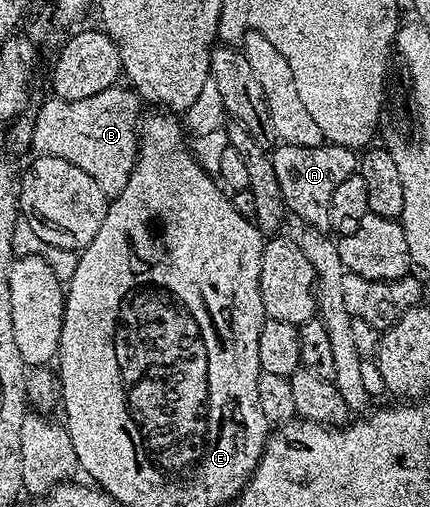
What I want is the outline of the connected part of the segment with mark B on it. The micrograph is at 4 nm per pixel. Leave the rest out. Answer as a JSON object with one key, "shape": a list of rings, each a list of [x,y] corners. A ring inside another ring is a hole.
{"shape":[[[116,85],[104,92],[96,92],[96,96],[88,96],[88,100],[72,100],[71,102],[50,96],[47,97],[47,102],[39,108],[38,114],[33,115],[33,149],[38,154],[60,156],[68,160],[68,164],[76,164],[76,168],[88,172],[88,176],[92,176],[92,180],[100,184],[100,192],[104,192],[107,196],[113,196],[122,191],[124,184],[128,184],[128,176],[132,176],[134,165],[138,162],[140,99],[133,89],[122,89],[121,85]]]}

